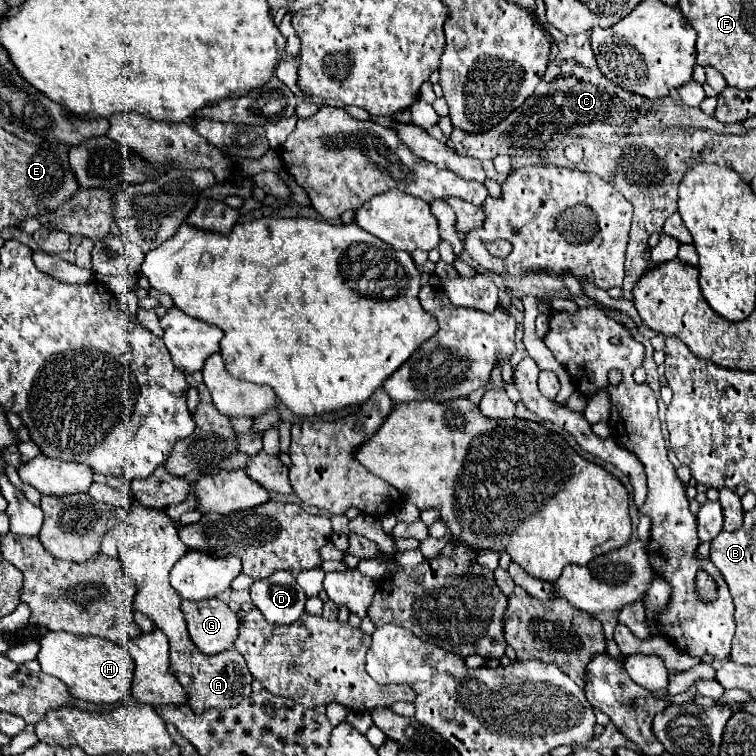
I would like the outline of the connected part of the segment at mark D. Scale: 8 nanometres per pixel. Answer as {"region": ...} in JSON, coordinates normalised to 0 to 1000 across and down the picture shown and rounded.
{"region":[[[362,757],[357,765],[336,770],[331,788],[354,825],[386,825],[402,812],[405,786],[381,757]]]}

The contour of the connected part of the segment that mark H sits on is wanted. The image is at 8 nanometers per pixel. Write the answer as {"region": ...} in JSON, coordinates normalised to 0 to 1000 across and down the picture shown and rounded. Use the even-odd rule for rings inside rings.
{"region":[[[61,836],[53,852],[56,857],[50,865],[50,876],[56,881],[56,889],[82,899],[98,923],[122,931],[151,931],[172,921],[177,873],[167,854],[138,844],[101,841],[93,836]]]}

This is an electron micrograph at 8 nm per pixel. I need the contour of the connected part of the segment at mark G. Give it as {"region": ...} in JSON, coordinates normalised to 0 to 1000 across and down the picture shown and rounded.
{"region":[[[283,791],[270,799],[254,799],[241,794],[238,799],[254,849],[267,865],[288,865],[310,857],[315,836],[315,815],[299,796]]]}

